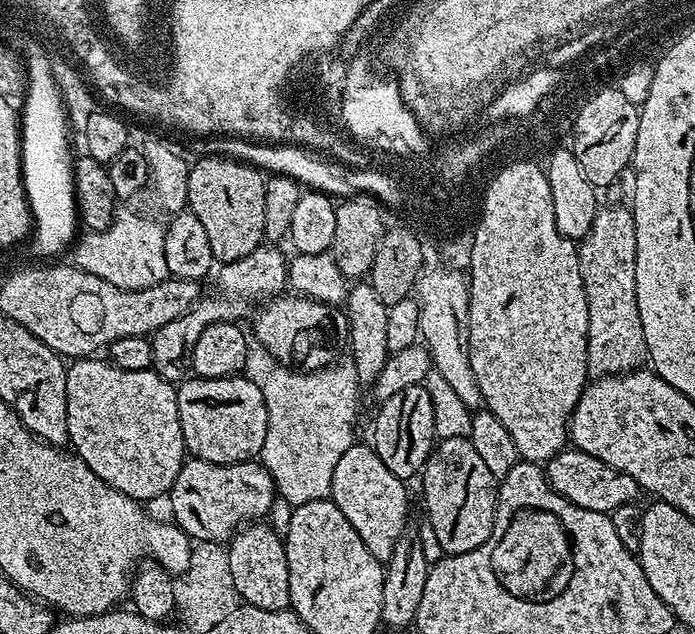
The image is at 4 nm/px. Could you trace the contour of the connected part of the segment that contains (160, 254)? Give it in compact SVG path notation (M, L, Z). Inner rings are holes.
M121 211L105 232L88 232L75 241L77 268L90 274L98 274L98 278L106 278L106 282L114 282L114 286L126 290L142 290L154 286L158 282L169 279L169 272L164 253L165 225L155 224L144 216L135 216L132 212Z

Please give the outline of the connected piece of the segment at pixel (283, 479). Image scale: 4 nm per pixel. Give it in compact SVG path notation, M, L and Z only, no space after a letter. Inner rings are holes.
M351 357L335 361L325 368L297 370L288 366L276 366L263 375L260 382L263 401L266 402L267 430L259 461L271 474L280 495L292 507L327 499L332 492L334 469L346 450L355 443L356 406L361 382Z

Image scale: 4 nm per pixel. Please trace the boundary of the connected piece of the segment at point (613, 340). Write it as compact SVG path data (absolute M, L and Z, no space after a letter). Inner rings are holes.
M612 204L609 208L597 207L590 230L579 241L580 269L586 290L588 307L588 375L625 376L628 372L639 372L649 363L646 350L646 334L642 334L642 314L638 314L638 294L636 293L636 227L631 207Z

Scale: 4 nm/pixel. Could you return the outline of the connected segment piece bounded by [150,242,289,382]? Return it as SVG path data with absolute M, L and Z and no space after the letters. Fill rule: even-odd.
M265 242L259 248L255 248L246 258L238 258L238 262L230 262L223 265L220 272L220 292L213 296L201 295L182 318L174 318L174 322L166 322L156 332L151 333L152 341L152 368L163 378L173 382L180 382L189 375L194 345L206 326L212 326L214 322L240 322L243 316L253 306L261 301L267 302L273 296L285 291L288 281L289 261L279 252L279 247Z

